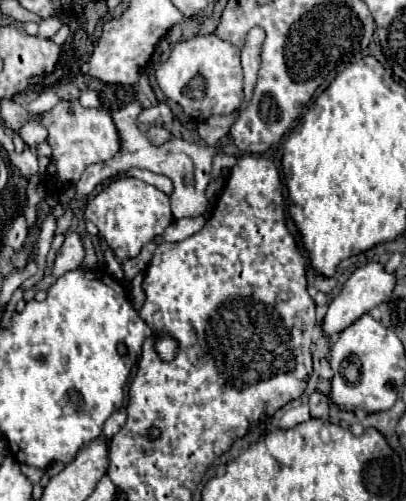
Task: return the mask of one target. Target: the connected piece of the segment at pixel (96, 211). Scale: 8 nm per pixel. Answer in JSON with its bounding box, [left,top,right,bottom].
[85,178,173,260]

